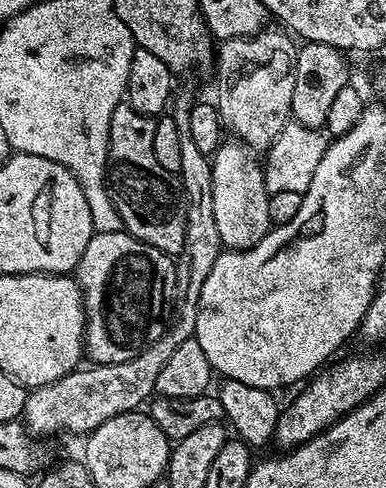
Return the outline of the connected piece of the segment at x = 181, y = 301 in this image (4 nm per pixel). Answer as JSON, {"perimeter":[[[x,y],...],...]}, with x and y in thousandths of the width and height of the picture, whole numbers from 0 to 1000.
{"perimeter":[[[469,189],[446,205],[446,236],[456,266],[466,266],[466,348],[456,359],[482,385],[482,402],[492,412],[487,480],[477,484],[477,512],[456,527],[461,594],[446,662],[415,695],[332,742],[238,746],[233,754],[212,750],[135,787],[85,797],[65,820],[57,865],[91,895],[155,885],[228,889],[280,865],[280,857],[365,838],[402,809],[404,775],[415,775],[415,758],[425,758],[435,734],[456,725],[456,709],[477,709],[477,701],[503,695],[518,592],[580,510],[560,463],[560,422],[549,422],[549,328],[508,301],[508,291],[497,291],[497,273],[487,266],[487,234],[508,209],[508,197],[492,189]]]}

